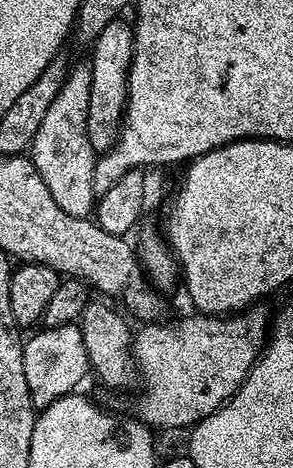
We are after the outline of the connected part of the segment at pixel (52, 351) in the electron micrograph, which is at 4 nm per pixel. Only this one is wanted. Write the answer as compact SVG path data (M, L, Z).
M78 324L42 328L41 332L24 342L22 363L30 401L39 411L47 409L65 394L74 392L83 377L88 376L90 370L84 337L81 335Z

